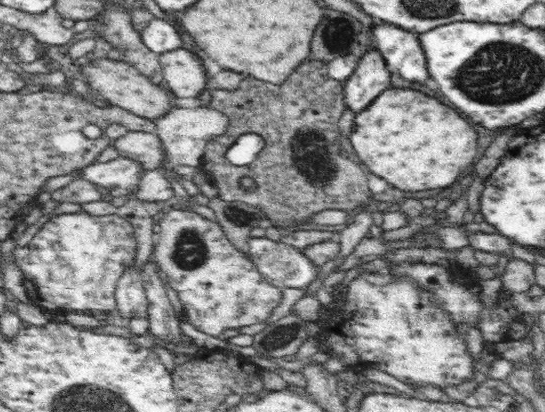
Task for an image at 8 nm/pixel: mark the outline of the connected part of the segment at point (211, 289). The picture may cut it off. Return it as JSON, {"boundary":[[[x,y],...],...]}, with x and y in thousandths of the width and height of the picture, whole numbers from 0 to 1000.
{"boundary":[[[321,498],[303,512],[290,544],[292,568],[286,573],[286,597],[277,626],[295,650],[310,704],[327,716],[343,779],[365,803],[398,818],[415,799],[439,799],[484,782],[497,765],[497,755],[516,735],[519,701],[486,682],[462,631],[417,580],[398,536],[380,534],[360,515],[328,507]]]}

